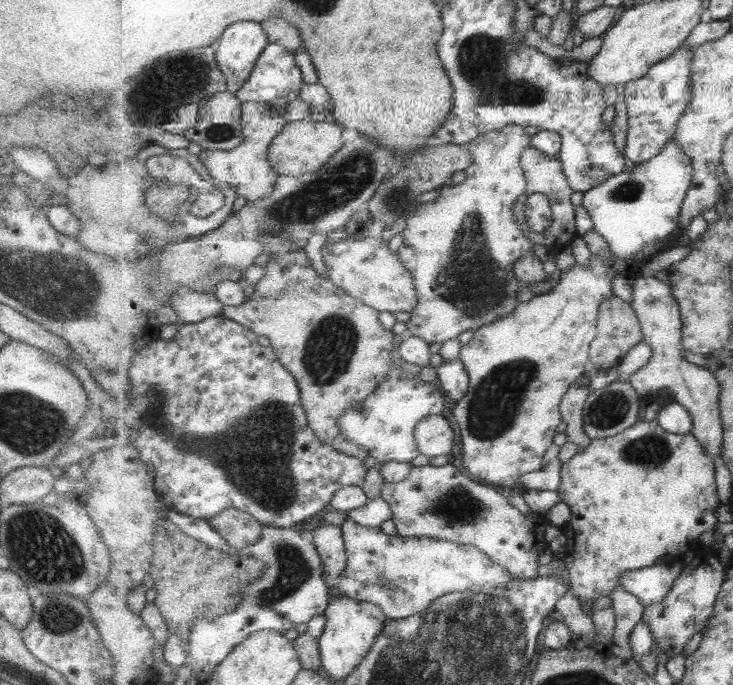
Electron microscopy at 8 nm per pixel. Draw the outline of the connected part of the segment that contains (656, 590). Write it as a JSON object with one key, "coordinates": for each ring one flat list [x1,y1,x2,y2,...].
{"coordinates":[[675,562,623,572,621,586,641,598,645,607,653,606,661,602,669,590,673,590,673,584,681,576,684,567,681,562]]}

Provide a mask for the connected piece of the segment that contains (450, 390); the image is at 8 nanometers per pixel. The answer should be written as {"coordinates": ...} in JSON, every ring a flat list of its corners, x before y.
{"coordinates":[[461,359,444,361,437,369,438,386,448,394,452,400,461,401,468,394,470,375,465,363]]}

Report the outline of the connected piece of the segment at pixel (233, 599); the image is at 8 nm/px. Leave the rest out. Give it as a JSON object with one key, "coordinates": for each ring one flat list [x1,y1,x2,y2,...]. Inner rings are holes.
{"coordinates":[[159,518,157,525,157,536,155,539,156,554,153,558,153,566,149,572,149,586,153,587,158,596,153,602,161,610,163,618,167,621,170,633,179,635,183,641,185,651,189,652,189,641,193,635,193,623,199,620,215,619,227,611,233,611,241,603,241,591,255,579,265,574,267,564,257,558,241,557,235,554,227,554,220,550,210,548,207,544,189,536,181,531,168,519]]}

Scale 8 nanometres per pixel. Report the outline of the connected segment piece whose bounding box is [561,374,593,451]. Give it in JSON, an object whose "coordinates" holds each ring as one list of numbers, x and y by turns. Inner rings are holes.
{"coordinates":[[584,377,577,381,563,399,561,412,566,424,566,435,569,442,577,444,578,451,585,451,593,442,593,438,585,432,584,406,591,392,591,380]]}

